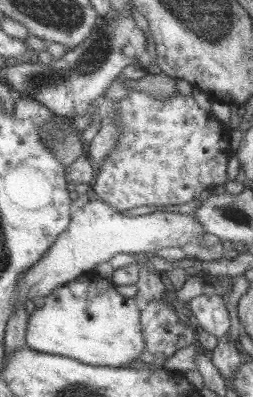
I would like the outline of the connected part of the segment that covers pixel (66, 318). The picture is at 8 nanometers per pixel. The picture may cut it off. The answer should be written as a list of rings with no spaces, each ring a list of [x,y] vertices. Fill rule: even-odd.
[[[95,271],[82,274],[76,280],[72,280],[55,289],[53,294],[47,296],[44,301],[37,304],[37,309],[30,316],[29,322],[30,325],[27,331],[28,347],[50,355],[64,355],[72,359],[78,359],[82,363],[92,363],[96,367],[130,367],[130,363],[134,363],[136,359],[140,359],[140,355],[147,349],[147,338],[143,334],[141,309],[136,298],[128,298],[128,295],[124,295],[124,291],[120,291],[120,287],[116,287],[116,284],[114,285],[112,278],[104,278],[104,275],[99,275]]]

